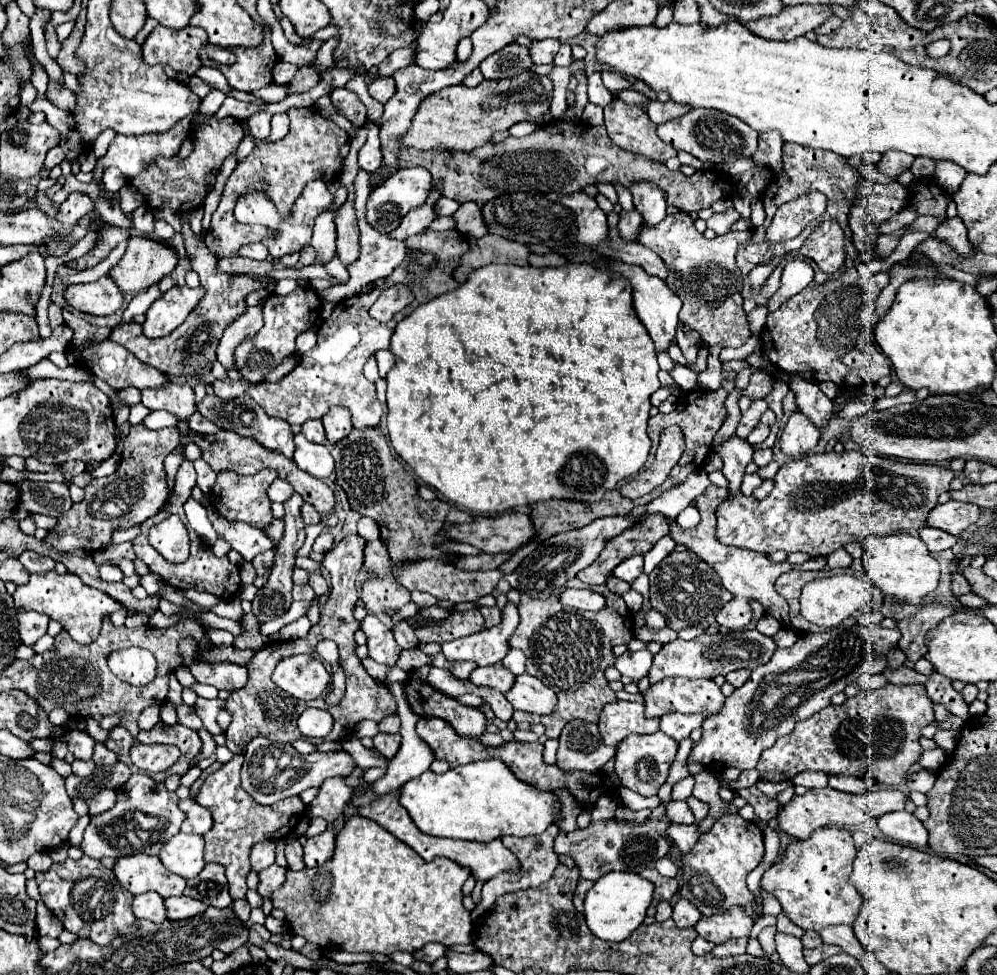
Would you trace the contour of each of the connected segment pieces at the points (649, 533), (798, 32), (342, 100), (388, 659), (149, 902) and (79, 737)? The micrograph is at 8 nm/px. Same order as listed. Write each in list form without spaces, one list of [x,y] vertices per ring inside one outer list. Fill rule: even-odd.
[[[649,515],[645,521],[629,527],[619,537],[609,541],[605,551],[581,573],[577,579],[585,585],[603,585],[611,571],[633,555],[645,555],[663,535],[669,535],[669,521],[663,515]]]
[[[797,5],[785,7],[773,17],[763,17],[761,21],[747,21],[743,25],[749,27],[749,31],[757,33],[757,37],[765,37],[771,41],[791,41],[817,29],[831,15],[833,13],[827,5]]]
[[[333,89],[331,103],[333,103],[333,107],[335,107],[335,111],[339,115],[343,115],[345,119],[351,121],[353,129],[363,127],[363,123],[365,123],[365,107],[363,107],[363,103],[359,101],[359,97],[353,91],[349,91],[349,89]]]
[[[367,615],[361,621],[361,631],[367,635],[369,657],[383,665],[395,665],[401,647],[393,639],[393,631],[387,629],[375,615]]]
[[[145,893],[145,895],[137,895],[131,903],[133,913],[137,919],[149,919],[153,923],[161,923],[167,919],[165,915],[165,905],[163,905],[163,897],[157,893]]]
[[[67,731],[65,741],[67,741],[67,745],[69,745],[69,751],[71,751],[77,759],[91,759],[95,739],[93,739],[89,733],[85,733],[85,731]]]

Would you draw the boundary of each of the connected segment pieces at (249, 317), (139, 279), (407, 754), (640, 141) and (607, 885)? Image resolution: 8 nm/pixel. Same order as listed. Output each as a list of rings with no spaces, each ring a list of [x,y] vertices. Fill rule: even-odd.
[[[261,305],[247,307],[245,313],[243,313],[241,317],[237,317],[237,321],[233,321],[233,323],[225,329],[225,333],[223,333],[223,337],[221,337],[221,341],[219,341],[219,345],[217,345],[217,359],[219,359],[219,363],[221,363],[223,367],[227,367],[227,369],[233,369],[233,365],[235,365],[235,361],[233,361],[233,351],[235,351],[235,347],[237,347],[243,339],[253,337],[261,327],[263,327]]]
[[[131,237],[125,255],[109,271],[109,277],[121,287],[123,295],[129,297],[159,283],[175,265],[177,253],[171,247],[147,237]]]
[[[387,683],[387,685],[389,685],[391,693],[393,693],[395,699],[397,699],[397,715],[399,715],[399,719],[401,719],[401,731],[399,731],[399,735],[401,735],[401,747],[399,747],[397,755],[389,761],[387,773],[385,773],[377,783],[371,785],[371,791],[365,791],[363,795],[353,797],[353,799],[351,799],[351,805],[365,805],[365,803],[369,803],[369,801],[373,801],[373,799],[377,799],[377,797],[381,797],[381,795],[385,795],[385,793],[389,793],[389,791],[401,787],[405,781],[409,781],[409,779],[419,777],[421,773],[425,773],[425,771],[429,769],[429,765],[435,761],[433,751],[431,751],[431,749],[425,745],[425,741],[421,741],[421,739],[417,737],[417,733],[415,733],[415,723],[417,723],[419,717],[413,715],[413,711],[409,709],[409,703],[405,701],[403,683]]]
[[[613,99],[605,107],[605,123],[609,139],[613,139],[621,149],[641,153],[659,163],[665,163],[677,153],[671,145],[657,137],[657,125],[649,121],[647,113],[639,105]]]
[[[613,871],[605,877],[599,877],[597,883],[587,891],[583,907],[585,921],[591,933],[603,941],[623,941],[627,939],[645,919],[645,911],[653,899],[653,883],[641,879],[635,873]]]

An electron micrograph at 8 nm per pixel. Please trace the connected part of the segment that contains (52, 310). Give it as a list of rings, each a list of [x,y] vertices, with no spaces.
[[[52,300],[48,308],[48,317],[52,329],[64,323],[60,307],[58,307]]]

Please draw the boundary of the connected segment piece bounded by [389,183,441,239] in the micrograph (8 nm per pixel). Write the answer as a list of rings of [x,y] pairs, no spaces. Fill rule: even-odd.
[[[437,183],[433,191],[429,193],[429,197],[425,199],[425,205],[421,205],[421,207],[417,207],[417,209],[411,209],[411,211],[403,217],[401,225],[399,225],[389,237],[393,237],[393,239],[403,239],[403,237],[417,235],[417,233],[425,231],[425,229],[439,217],[437,211],[435,211],[435,203],[437,203],[437,199],[441,196],[440,192],[441,186]]]

